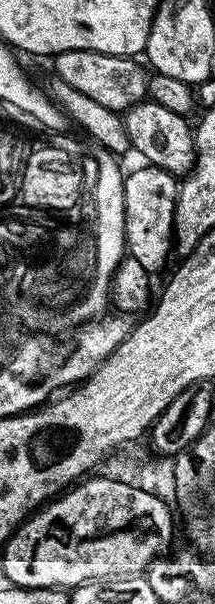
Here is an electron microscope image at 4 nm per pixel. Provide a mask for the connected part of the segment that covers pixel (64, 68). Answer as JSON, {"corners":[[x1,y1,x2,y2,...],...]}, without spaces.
{"corners":[[67,50,55,55,55,77,66,80,70,88,90,96,90,100,103,104,105,108,123,112,148,98,149,75,139,66,135,57,114,56,93,50]]}

